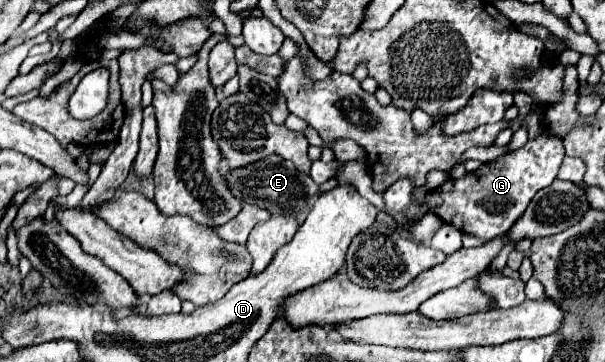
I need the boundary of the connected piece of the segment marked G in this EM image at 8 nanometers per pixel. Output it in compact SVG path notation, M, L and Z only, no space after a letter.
M538 136L534 140L528 140L526 146L522 146L520 150L498 156L492 162L484 162L480 164L478 170L466 172L458 180L448 178L444 186L426 192L422 202L416 200L414 196L416 186L412 186L410 178L396 180L394 186L388 186L388 190L380 192L380 196L384 198L386 210L390 212L404 212L408 218L422 218L424 214L434 212L444 222L454 224L460 232L478 236L482 240L492 240L494 236L504 234L524 214L532 196L540 188L552 184L562 160L564 160L562 140L554 136Z

